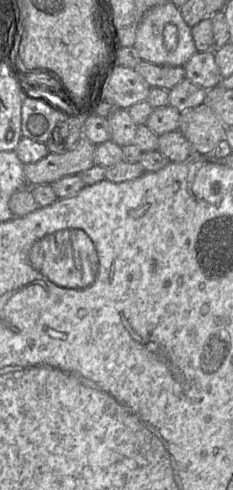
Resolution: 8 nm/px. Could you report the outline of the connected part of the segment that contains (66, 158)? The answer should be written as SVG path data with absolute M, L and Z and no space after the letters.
M81 137L65 153L49 152L34 163L23 166L26 183L30 185L50 184L62 177L74 175L91 168L94 163L95 146L90 140Z

